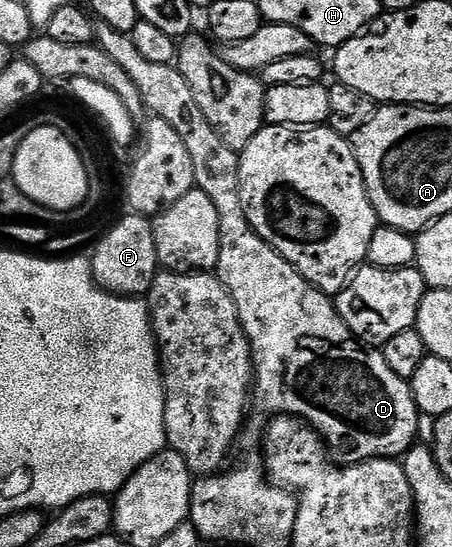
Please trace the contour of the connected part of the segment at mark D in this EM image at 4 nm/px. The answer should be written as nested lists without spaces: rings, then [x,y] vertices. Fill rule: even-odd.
[[[103,22],[97,23],[96,42],[103,52],[116,60],[116,64],[120,64],[120,68],[124,68],[124,72],[128,72],[132,84],[138,89],[141,105],[146,105],[153,117],[172,124],[180,140],[184,140],[188,156],[192,156],[195,187],[202,190],[212,204],[216,204],[216,212],[220,216],[220,260],[216,276],[232,296],[238,319],[250,341],[254,357],[252,398],[256,406],[258,402],[259,408],[269,416],[289,416],[307,422],[322,435],[333,461],[343,466],[367,462],[370,458],[401,459],[415,445],[417,438],[414,437],[418,434],[420,419],[409,381],[396,376],[396,372],[388,368],[388,360],[384,360],[381,349],[371,348],[355,338],[348,324],[344,324],[338,315],[331,295],[322,293],[304,280],[304,276],[300,276],[300,272],[296,272],[296,268],[292,268],[280,252],[273,250],[250,227],[240,200],[239,151],[228,148],[216,128],[204,120],[204,112],[200,112],[200,104],[196,104],[196,96],[192,96],[192,88],[188,88],[188,80],[184,80],[177,65],[151,64],[149,60],[144,60],[129,34],[116,32]]]

